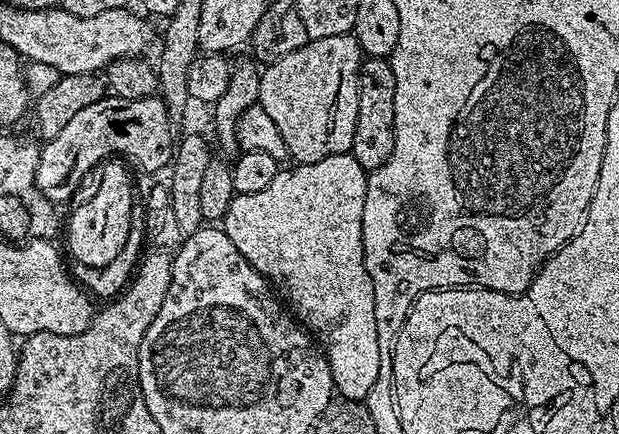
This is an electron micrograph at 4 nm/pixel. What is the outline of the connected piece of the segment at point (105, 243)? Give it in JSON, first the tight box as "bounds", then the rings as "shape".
{"bounds":[67,162,134,268],"shape":[[[105,162],[99,168],[100,180],[92,196],[73,209],[68,219],[67,254],[72,254],[75,262],[101,268],[110,265],[110,261],[116,257],[116,251],[120,251],[120,243],[124,243],[124,235],[128,235],[128,187],[134,182],[127,170],[129,168],[123,162]]]}

